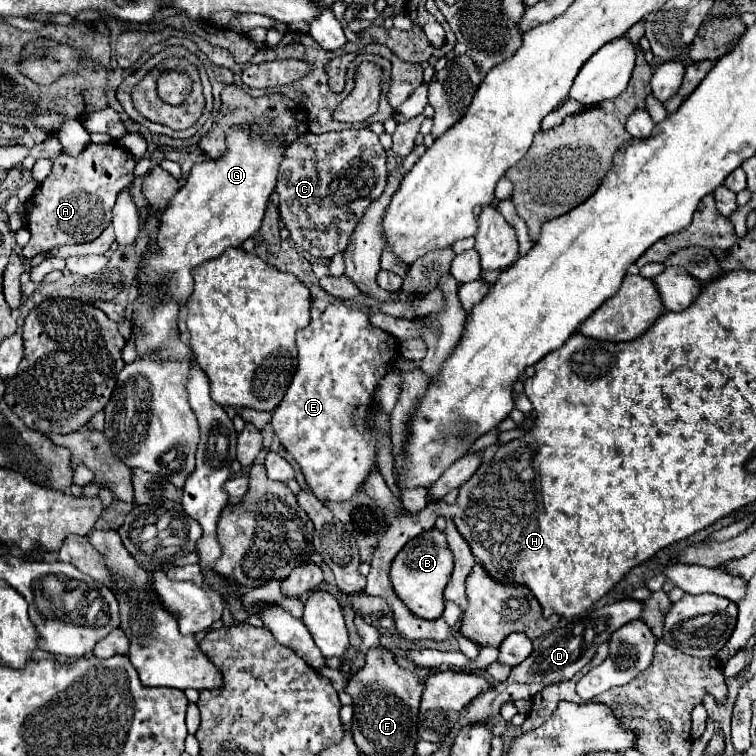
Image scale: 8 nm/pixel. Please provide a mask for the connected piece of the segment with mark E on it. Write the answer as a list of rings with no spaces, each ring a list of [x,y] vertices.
[[[336,301],[330,303],[318,319],[312,319],[308,327],[296,333],[296,345],[298,369],[282,403],[272,413],[272,427],[280,443],[302,467],[312,493],[320,501],[346,501],[360,489],[362,481],[376,463],[376,441],[364,419],[370,411],[378,381],[388,373],[388,363],[396,357],[398,341],[386,331],[374,327],[360,309],[344,301]]]

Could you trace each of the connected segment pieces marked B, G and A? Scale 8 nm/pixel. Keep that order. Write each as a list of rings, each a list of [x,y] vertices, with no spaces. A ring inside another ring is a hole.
[[[430,529],[412,541],[408,541],[402,551],[394,557],[390,567],[390,581],[402,603],[420,619],[438,619],[444,611],[444,587],[452,573],[452,551],[446,537],[438,529]]]
[[[254,123],[230,127],[230,131],[226,131],[226,155],[192,167],[184,187],[162,213],[158,233],[160,253],[154,255],[138,273],[138,281],[144,289],[166,285],[170,295],[184,303],[192,293],[194,267],[220,257],[228,247],[240,247],[258,231],[264,209],[276,189],[278,167],[288,145],[284,135],[274,135],[272,141],[264,141],[252,127]]]
[[[90,143],[78,157],[62,153],[58,159],[54,159],[50,175],[26,201],[26,219],[32,237],[28,247],[22,249],[22,255],[32,259],[34,255],[46,253],[52,247],[94,241],[112,221],[118,191],[130,187],[134,181],[134,165],[136,161],[130,151],[114,143]]]

